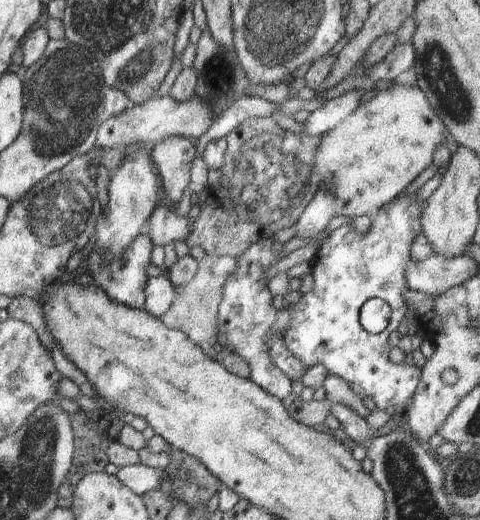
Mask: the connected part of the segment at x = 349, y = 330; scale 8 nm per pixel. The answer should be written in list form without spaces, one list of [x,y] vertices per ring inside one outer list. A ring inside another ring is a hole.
[[[417,193],[399,196],[383,205],[381,210],[371,218],[371,227],[367,234],[357,234],[352,222],[343,224],[331,233],[331,236],[319,247],[317,254],[310,260],[314,280],[313,290],[303,294],[301,300],[291,310],[291,326],[285,332],[285,346],[291,354],[295,354],[305,366],[323,364],[329,375],[337,375],[348,384],[349,388],[360,399],[373,398],[379,410],[402,410],[409,405],[422,375],[422,368],[415,366],[411,358],[400,364],[389,360],[389,336],[397,330],[405,318],[407,304],[403,294],[408,292],[405,282],[405,268],[411,258],[411,244],[421,230],[422,201]],[[370,298],[381,298],[391,307],[391,322],[380,334],[372,334],[363,329],[359,323],[361,306]]]

